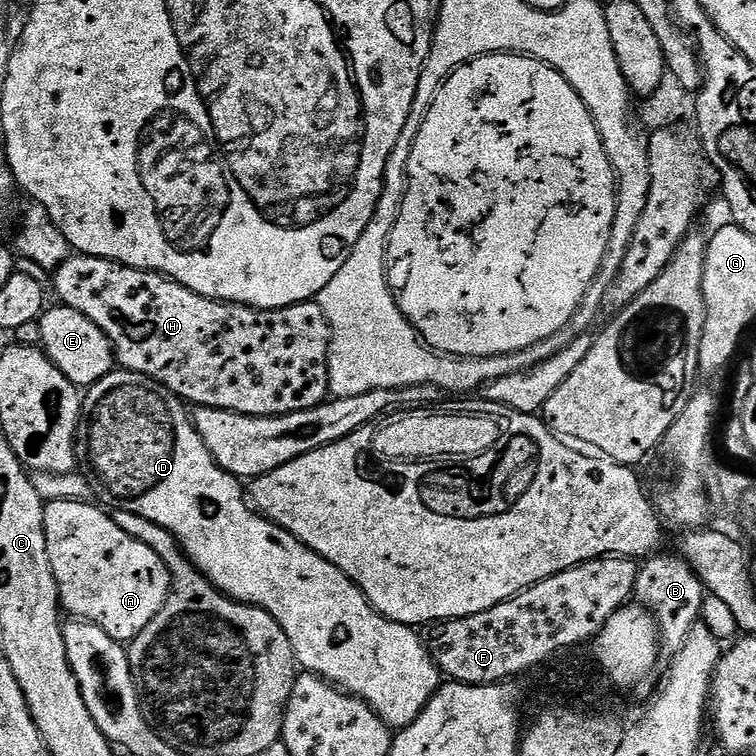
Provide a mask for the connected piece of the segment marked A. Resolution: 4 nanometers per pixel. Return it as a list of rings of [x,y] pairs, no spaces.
[[[47,501],[44,506],[46,550],[50,550],[50,566],[58,582],[63,611],[102,626],[110,638],[131,642],[150,626],[154,614],[162,610],[170,577],[159,551],[135,540],[107,514],[103,507],[92,502]]]

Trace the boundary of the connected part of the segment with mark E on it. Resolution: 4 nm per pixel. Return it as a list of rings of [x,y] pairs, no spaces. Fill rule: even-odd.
[[[49,307],[39,319],[42,326],[42,351],[77,389],[87,390],[117,367],[116,352],[112,349],[110,338],[106,338],[104,331],[94,326],[86,314],[73,308],[55,307]]]

